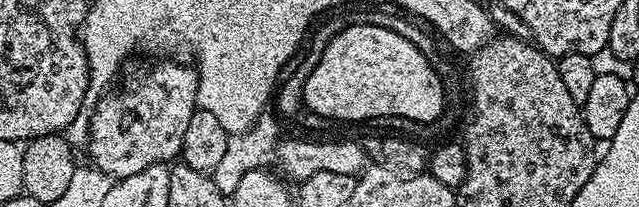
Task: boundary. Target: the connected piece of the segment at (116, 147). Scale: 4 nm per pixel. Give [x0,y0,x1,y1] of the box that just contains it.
[85,63,199,181]

